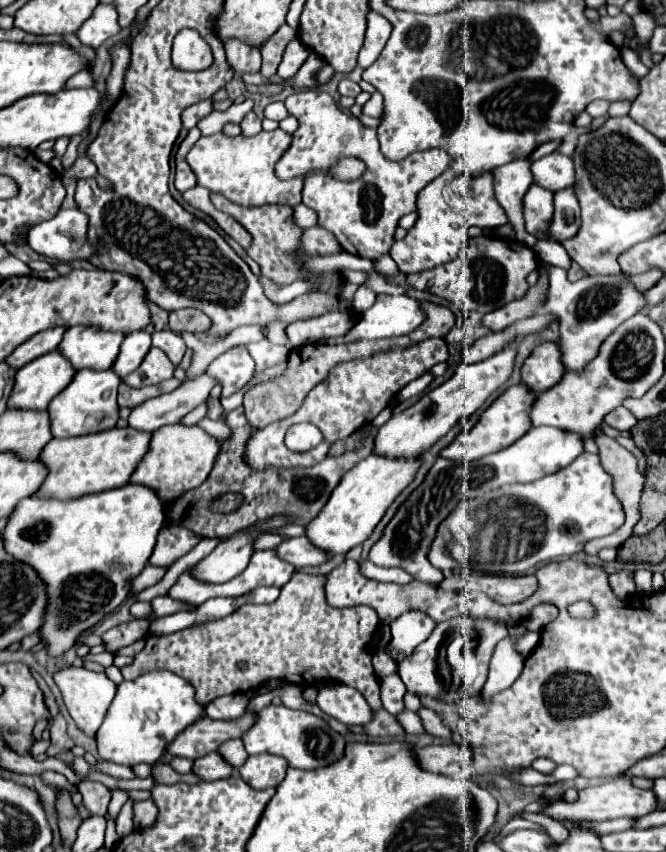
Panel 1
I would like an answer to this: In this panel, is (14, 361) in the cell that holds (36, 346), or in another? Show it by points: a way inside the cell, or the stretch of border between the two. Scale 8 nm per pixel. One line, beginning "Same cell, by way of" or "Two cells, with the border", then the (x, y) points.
Same cell, by way of (26, 356)

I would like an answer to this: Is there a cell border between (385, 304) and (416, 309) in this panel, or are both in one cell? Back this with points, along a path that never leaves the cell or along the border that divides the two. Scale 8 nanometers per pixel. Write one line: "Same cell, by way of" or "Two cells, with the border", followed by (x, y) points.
Same cell, by way of (400, 313)

